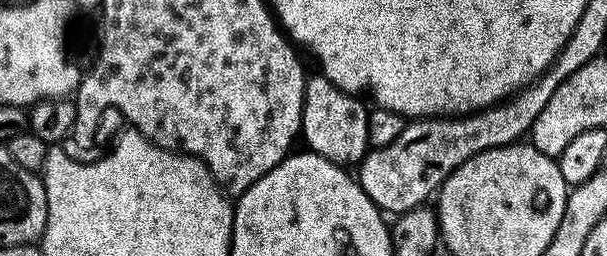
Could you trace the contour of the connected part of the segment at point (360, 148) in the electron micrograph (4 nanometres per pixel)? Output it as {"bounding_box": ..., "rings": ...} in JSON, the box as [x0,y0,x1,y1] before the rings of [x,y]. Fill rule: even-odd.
{"bounding_box":[300,74,369,166],"rings":[[[322,74],[309,75],[304,81],[304,109],[300,119],[302,140],[322,158],[341,166],[356,166],[369,151],[368,114],[363,99],[343,92]],[[352,164],[352,165],[348,165]]]}

